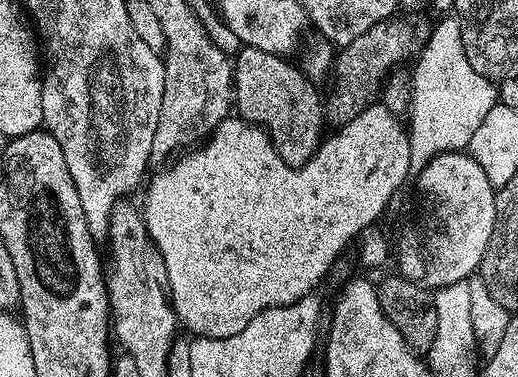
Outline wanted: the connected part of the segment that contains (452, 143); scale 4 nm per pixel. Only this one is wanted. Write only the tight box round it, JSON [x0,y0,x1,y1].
[407,17,499,173]

